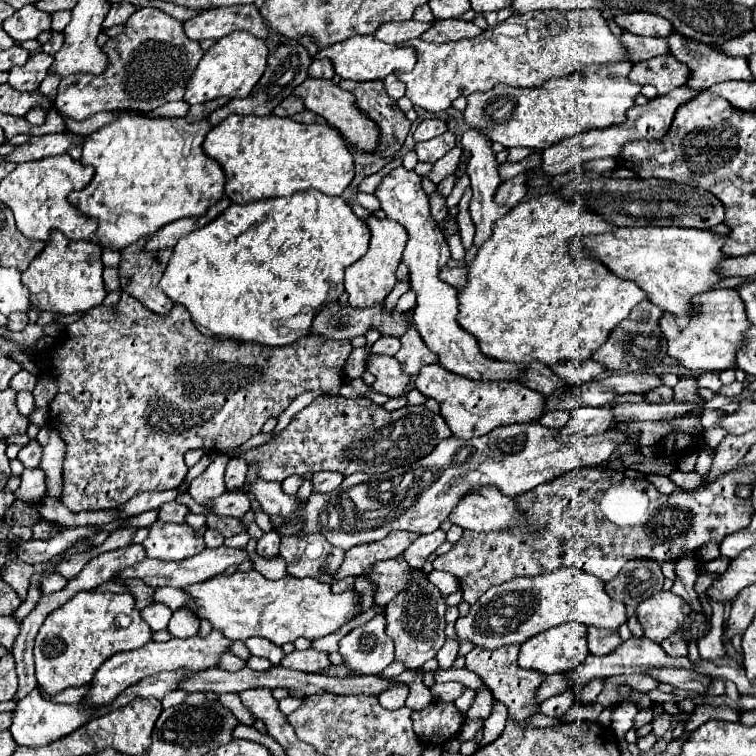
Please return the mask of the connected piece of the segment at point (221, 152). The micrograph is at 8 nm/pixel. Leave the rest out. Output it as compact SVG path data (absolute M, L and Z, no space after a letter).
M229 115L207 133L203 151L225 171L225 195L241 205L309 189L341 195L353 179L353 157L331 125L301 125L275 115Z

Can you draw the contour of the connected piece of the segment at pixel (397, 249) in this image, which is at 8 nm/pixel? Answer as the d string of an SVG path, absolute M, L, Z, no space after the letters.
M371 215L365 223L371 229L369 251L359 261L355 261L353 265L349 265L345 269L345 291L349 295L347 303L351 307L373 307L373 305L385 301L385 297L391 293L391 289L397 283L395 271L403 259L403 251L407 245L407 233L401 225L397 225L389 219L377 219L375 215Z

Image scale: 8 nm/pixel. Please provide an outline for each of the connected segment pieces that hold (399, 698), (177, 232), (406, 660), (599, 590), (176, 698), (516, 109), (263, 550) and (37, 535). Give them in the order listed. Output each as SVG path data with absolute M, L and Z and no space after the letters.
M401 685L401 689L389 689L389 693L381 693L379 703L385 709L401 709L405 705L407 695L409 695L409 687Z
M187 217L187 219L173 221L173 223L165 225L163 229L159 229L159 231L153 235L153 239L149 239L149 241L147 241L145 249L153 249L153 251L155 251L155 249L175 247L175 245L177 245L177 241L179 241L185 233L189 233L189 231L193 231L193 229L195 229L195 223L197 223L197 219Z
M415 577L413 585L405 591L405 593L399 593L393 601L387 603L385 607L385 619L387 619L387 635L395 641L395 659L401 661L407 669L415 671L415 669L421 669L425 661L433 659L437 655L437 651L443 647L445 643L445 599L441 595L441 591L429 583L427 577Z
M555 569L553 573L537 577L513 577L501 585L487 589L477 603L471 605L469 615L455 623L457 643L469 641L475 647L497 649L511 643L525 643L529 637L543 633L567 621L595 625L603 629L617 629L627 621L625 605L613 601L605 593L605 583L581 569Z
M175 690L167 694L162 700L161 704L164 709L181 705L183 701L190 695L189 692L182 690Z
M617 63L605 69L581 69L581 73L553 79L537 89L517 89L499 83L485 93L469 95L463 117L469 127L481 131L491 141L499 141L503 147L543 151L581 131L625 123L625 113L635 105L635 97L641 91L639 83L627 79L629 71L629 63Z
M277 531L263 533L263 537L257 541L257 553L265 557L273 557L275 553L279 553L279 543L281 543L281 535Z
M39 517L39 521L31 527L31 531L33 531L33 539L43 539L43 541L55 537L55 535L61 533L63 529L65 529L63 525L53 523L53 521L47 521L47 519L43 519L43 517Z

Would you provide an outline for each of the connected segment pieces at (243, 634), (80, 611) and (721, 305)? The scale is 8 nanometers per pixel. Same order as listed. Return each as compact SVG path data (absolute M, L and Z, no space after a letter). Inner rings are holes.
M235 571L233 575L217 575L209 581L185 589L191 595L187 609L197 617L211 621L213 629L221 629L225 637L245 641L249 637L265 637L275 645L293 643L299 637L315 641L329 633L337 633L361 611L361 597L355 589L341 595L331 593L327 583L315 579L297 579L287 575L279 581L265 579L259 571Z
M81 591L65 605L57 607L43 621L35 639L35 677L43 693L55 697L69 687L87 685L97 667L115 655L117 651L129 651L143 647L153 639L153 631L141 619L135 609L135 601L129 593L97 593ZM125 613L133 621L127 629L115 625L115 615Z
M711 289L697 297L697 313L685 329L679 329L675 317L665 313L661 317L661 331L669 341L669 355L679 361L679 365L691 371L723 371L737 367L737 351L745 345L745 333L751 321L747 319L745 303L735 289Z

